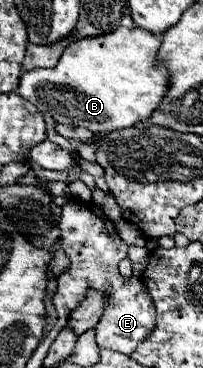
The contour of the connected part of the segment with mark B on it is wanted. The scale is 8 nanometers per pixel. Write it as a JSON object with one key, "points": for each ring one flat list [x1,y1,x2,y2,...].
{"points":[[118,27,116,31,98,37,82,37,72,45,68,45,68,49,64,49,56,67,26,71,20,77,16,93,28,99,32,105,36,105,40,113,52,115,56,123,68,123,68,125,72,123,78,127,86,127,94,133,110,133,116,129,132,127,138,121,144,121,144,117,148,117,156,109,156,105,166,93,168,85,166,69,154,67,158,49,160,49,160,39,154,33,148,33,140,27,134,29]]}

